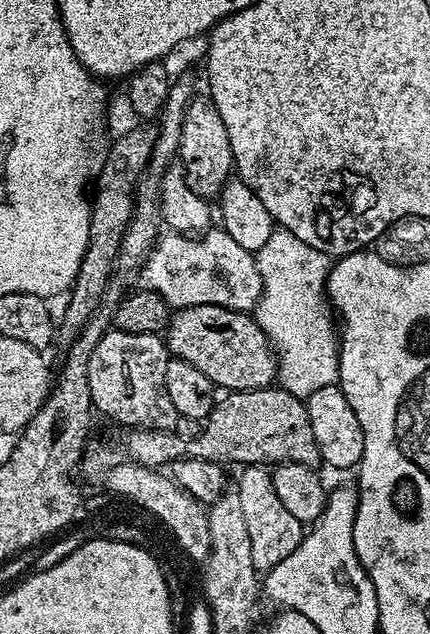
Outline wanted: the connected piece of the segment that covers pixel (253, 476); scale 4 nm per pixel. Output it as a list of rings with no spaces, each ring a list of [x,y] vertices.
[[[247,465],[242,468],[239,475],[237,489],[241,493],[241,506],[245,512],[245,522],[249,529],[249,545],[253,549],[253,565],[256,571],[266,573],[273,569],[293,549],[301,545],[305,534],[305,525],[293,517],[292,514],[281,505],[277,492],[271,480],[272,472],[263,465]]]

